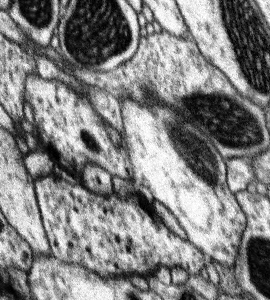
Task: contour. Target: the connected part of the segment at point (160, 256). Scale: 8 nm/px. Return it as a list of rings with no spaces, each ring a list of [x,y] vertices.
[[[59,176],[37,178],[37,204],[41,222],[49,240],[49,254],[67,262],[81,264],[101,276],[153,274],[159,266],[173,270],[179,266],[187,274],[199,274],[207,264],[203,252],[191,242],[169,232],[137,194],[119,198],[111,194],[93,194],[79,184],[69,184]]]

